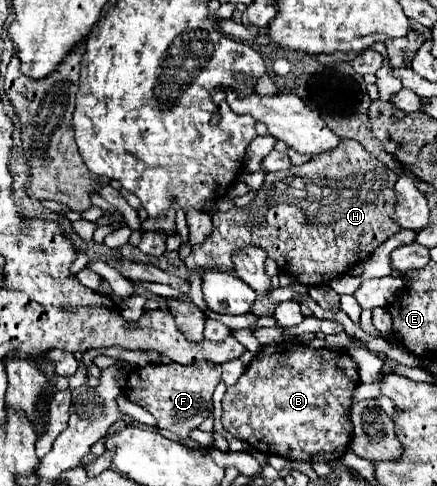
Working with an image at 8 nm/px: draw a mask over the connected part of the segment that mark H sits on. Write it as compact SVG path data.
M342 140L334 150L322 152L302 166L292 166L280 172L268 172L258 196L244 208L230 208L226 212L216 212L212 216L214 230L202 246L194 246L192 254L186 258L190 270L220 270L234 272L232 256L246 246L258 246L266 250L268 258L278 264L280 274L288 274L292 280L304 286L330 284L332 280L344 276L352 266L362 264L386 238L400 232L394 224L396 192L394 184L398 174L374 158L354 140Z

